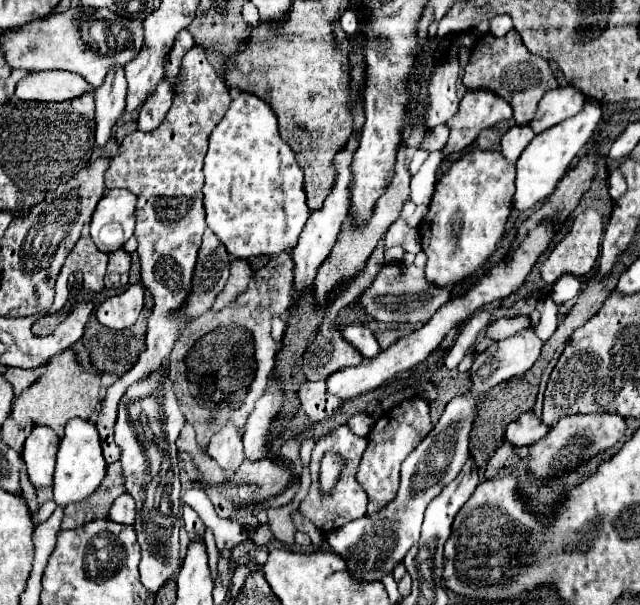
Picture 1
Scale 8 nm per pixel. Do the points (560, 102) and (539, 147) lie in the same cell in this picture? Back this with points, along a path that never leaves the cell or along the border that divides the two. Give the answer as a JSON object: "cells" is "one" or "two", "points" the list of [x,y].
{"cells":"two","points":[[535,135],[541,134],[544,130],[549,130],[552,126],[556,126],[556,124],[566,120],[566,118],[579,114],[583,110],[585,97]]}

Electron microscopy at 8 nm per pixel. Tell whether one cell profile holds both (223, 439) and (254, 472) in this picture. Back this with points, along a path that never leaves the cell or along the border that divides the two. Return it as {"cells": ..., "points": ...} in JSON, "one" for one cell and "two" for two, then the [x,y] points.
{"cells":"two","points":[[207,449],[207,453],[216,460],[217,465],[224,469],[226,478],[231,478],[237,472],[241,463],[246,460]]}

